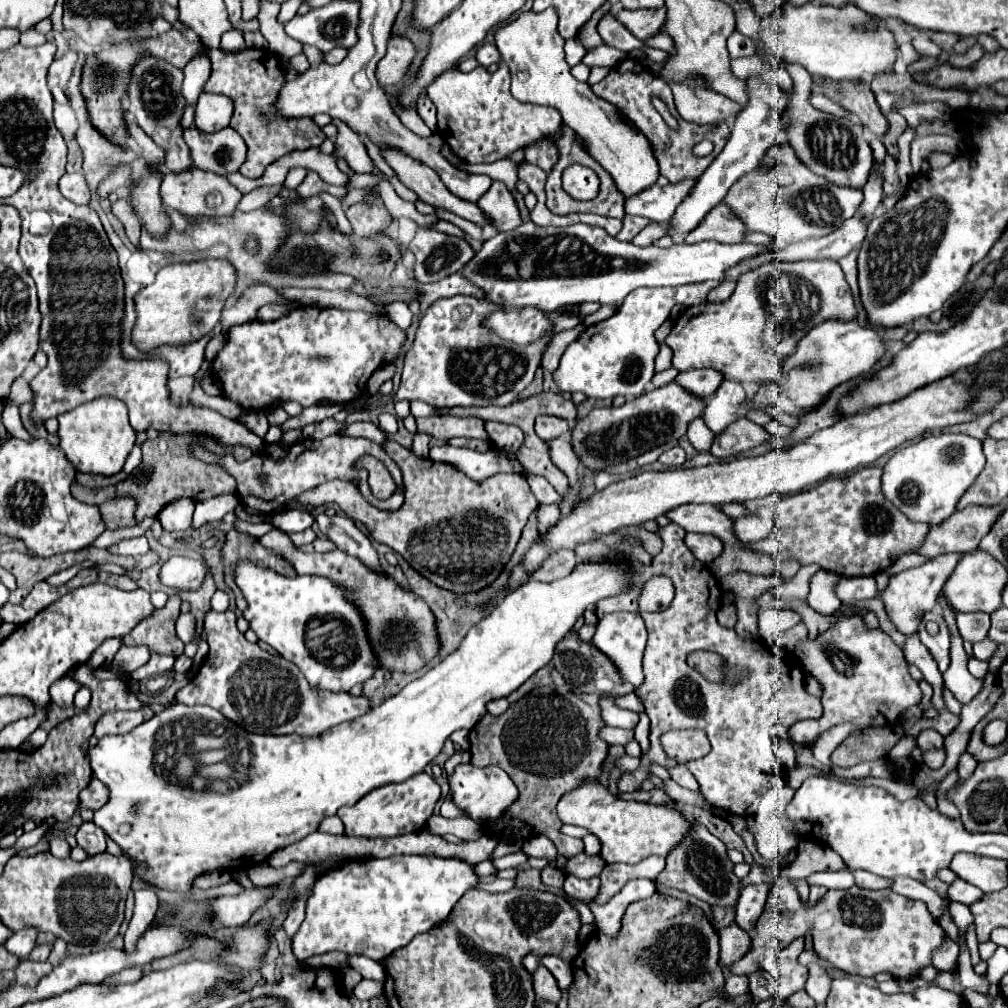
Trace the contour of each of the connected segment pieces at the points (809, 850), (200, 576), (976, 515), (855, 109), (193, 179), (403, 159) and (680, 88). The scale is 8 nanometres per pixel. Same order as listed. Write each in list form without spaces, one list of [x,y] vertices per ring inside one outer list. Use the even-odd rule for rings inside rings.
[[[810,841],[802,843],[798,849],[798,855],[794,861],[790,861],[784,869],[780,869],[780,873],[790,879],[795,885],[801,900],[806,902],[809,898],[810,888],[806,881],[808,875],[816,873],[816,871],[842,871],[846,869],[844,861],[840,855],[836,855],[832,849],[828,847],[820,847],[820,845],[812,845]]]
[[[173,556],[162,566],[160,581],[174,591],[198,591],[206,577],[206,563],[202,559]]]
[[[1004,505],[998,507],[966,507],[964,511],[956,511],[950,519],[932,527],[924,545],[920,547],[920,555],[936,557],[940,553],[968,553],[978,549],[980,539],[990,531],[992,523],[998,519]]]
[[[840,81],[840,85],[844,85],[844,93],[828,93],[824,85],[820,87],[828,99],[840,103],[846,111],[858,115],[866,129],[870,129],[876,137],[882,137],[888,129],[888,121],[880,113],[874,93],[866,87],[866,83],[864,81]]]
[[[192,167],[188,173],[168,173],[162,179],[160,197],[168,207],[186,215],[230,215],[236,209],[242,193],[226,177]]]
[[[382,149],[382,155],[384,155],[386,163],[396,171],[396,177],[406,187],[410,187],[422,201],[426,201],[438,209],[446,209],[458,217],[464,217],[480,227],[490,225],[488,217],[484,217],[484,211],[476,203],[454,197],[454,193],[448,191],[448,187],[440,181],[440,177],[430,167],[414,161],[412,157],[408,157],[400,151]]]
[[[670,83],[674,93],[674,103],[680,117],[696,125],[718,125],[728,119],[734,119],[740,113],[742,105],[736,101],[702,89],[700,83]]]

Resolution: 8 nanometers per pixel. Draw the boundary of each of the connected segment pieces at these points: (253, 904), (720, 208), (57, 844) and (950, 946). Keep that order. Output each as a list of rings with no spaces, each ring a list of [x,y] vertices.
[[[258,887],[258,889],[246,889],[240,895],[234,897],[218,897],[214,901],[214,925],[244,925],[254,909],[264,905],[268,899],[268,889]]]
[[[716,205],[704,221],[696,229],[686,235],[686,243],[700,243],[700,241],[720,241],[720,243],[744,243],[744,227],[742,221],[728,209],[728,205]]]
[[[52,837],[52,841],[50,841],[50,853],[54,857],[60,857],[60,859],[70,857],[70,845],[68,845],[68,841],[60,839],[60,837]]]
[[[946,937],[944,945],[938,951],[934,951],[932,965],[940,971],[952,971],[958,967],[958,955],[960,955],[958,945],[950,937]]]

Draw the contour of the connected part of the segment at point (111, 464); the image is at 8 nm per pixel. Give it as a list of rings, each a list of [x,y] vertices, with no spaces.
[[[100,397],[78,405],[76,409],[58,417],[60,449],[80,473],[90,475],[116,475],[124,469],[124,463],[134,447],[136,431],[128,421],[128,409],[122,401],[112,397]]]

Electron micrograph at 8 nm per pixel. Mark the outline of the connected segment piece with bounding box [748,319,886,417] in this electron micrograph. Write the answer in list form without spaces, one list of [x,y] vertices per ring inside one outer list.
[[[840,319],[822,321],[820,325],[814,325],[804,335],[804,339],[800,339],[794,353],[784,359],[782,377],[778,381],[766,381],[764,385],[760,385],[748,401],[752,409],[758,411],[766,411],[768,407],[778,405],[780,411],[800,417],[804,409],[814,409],[816,405],[820,405],[820,401],[824,401],[828,391],[832,391],[834,387],[866,375],[884,355],[886,345],[874,327]]]

